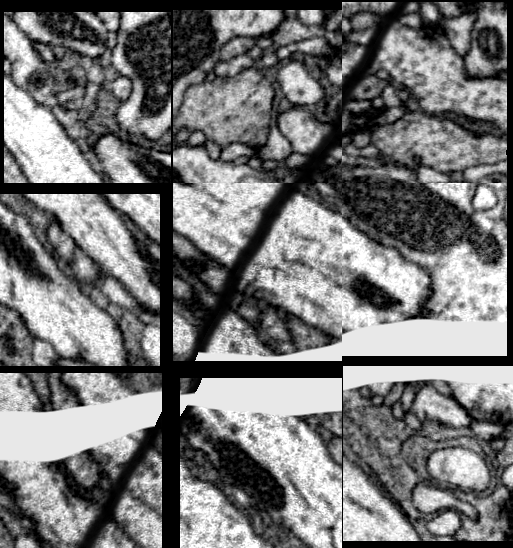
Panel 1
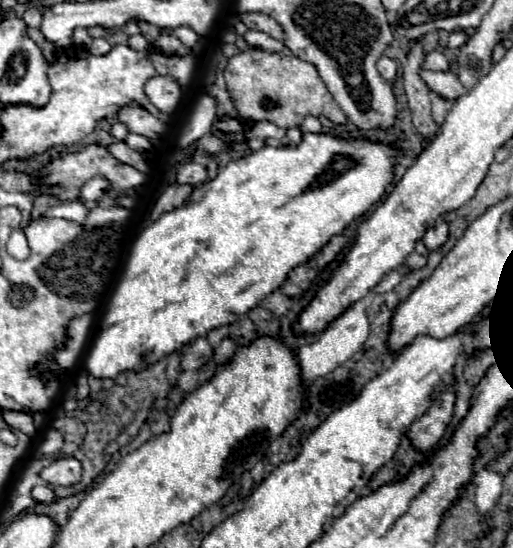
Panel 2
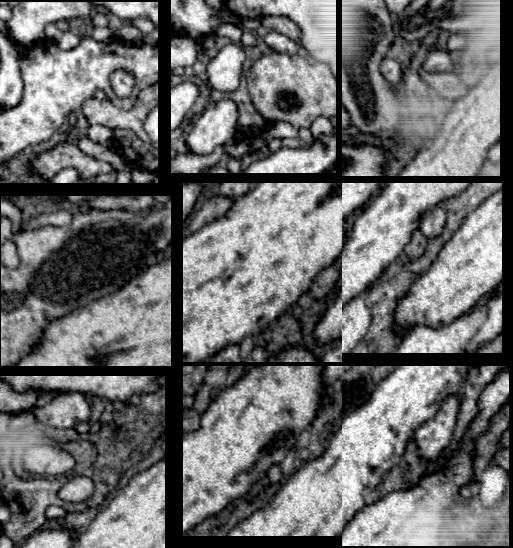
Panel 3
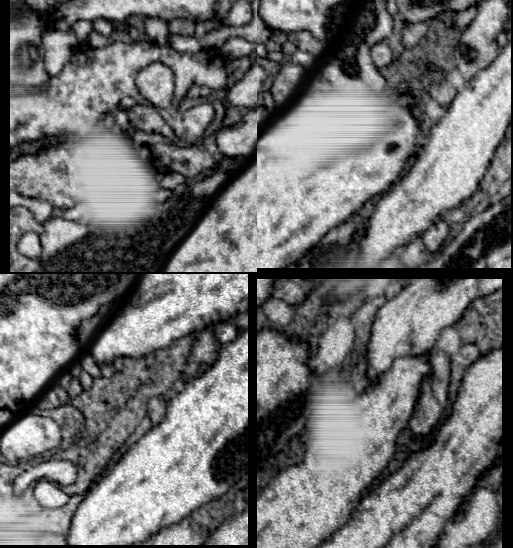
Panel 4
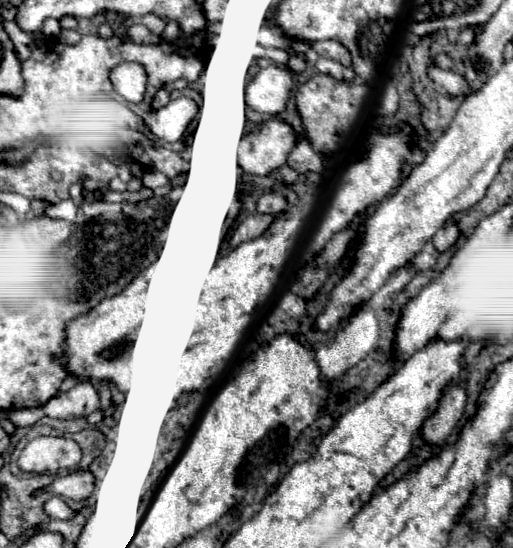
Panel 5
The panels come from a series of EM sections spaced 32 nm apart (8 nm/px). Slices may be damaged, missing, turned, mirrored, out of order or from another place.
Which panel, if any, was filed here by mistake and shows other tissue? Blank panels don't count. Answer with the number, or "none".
none

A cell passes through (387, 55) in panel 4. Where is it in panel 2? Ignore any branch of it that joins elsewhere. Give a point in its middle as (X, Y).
(387, 68)

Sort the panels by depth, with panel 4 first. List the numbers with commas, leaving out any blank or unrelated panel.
4, 1, 5, 2, 3

